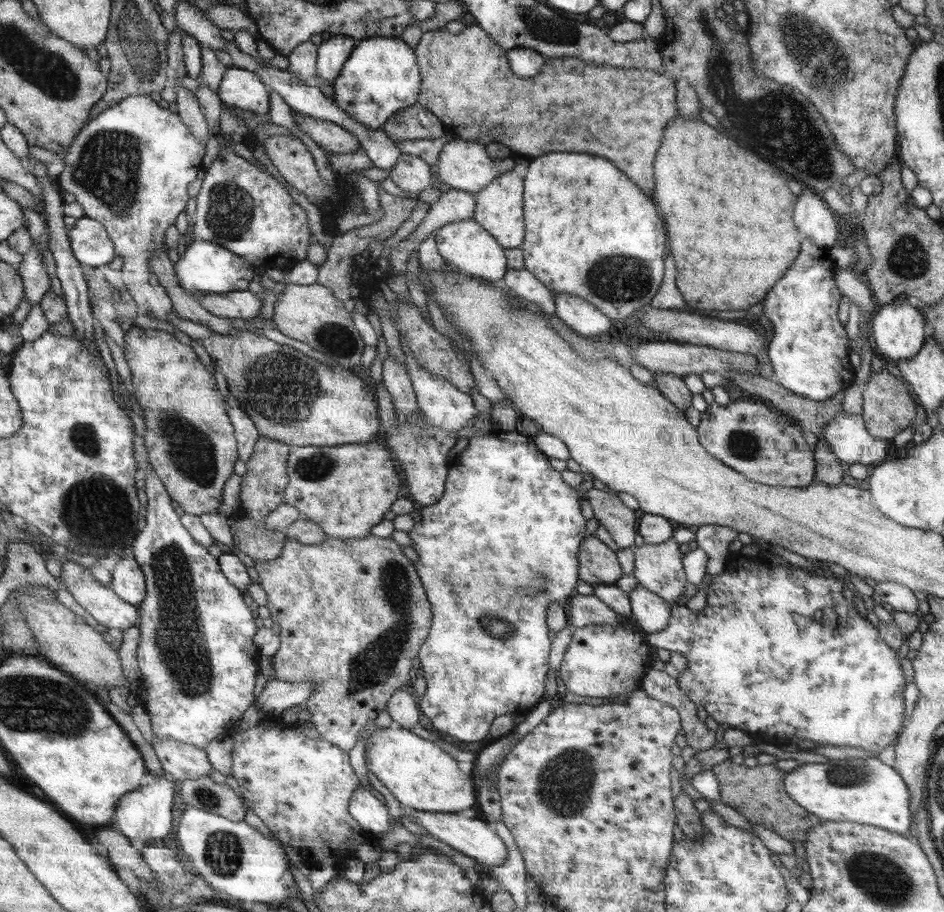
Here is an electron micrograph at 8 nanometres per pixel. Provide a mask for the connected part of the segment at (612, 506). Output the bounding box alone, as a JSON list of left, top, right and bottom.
[586,487,640,549]

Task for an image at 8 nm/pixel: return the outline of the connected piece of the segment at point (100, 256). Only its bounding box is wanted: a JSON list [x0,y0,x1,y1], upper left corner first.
[69,216,116,266]

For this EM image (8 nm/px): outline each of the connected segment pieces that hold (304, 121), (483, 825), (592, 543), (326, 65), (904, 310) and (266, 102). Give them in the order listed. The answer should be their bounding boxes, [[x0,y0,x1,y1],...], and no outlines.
[[292,110,361,154],[405,807,508,868],[581,534,622,585],[317,34,356,82],[870,298,926,362],[217,66,270,116]]

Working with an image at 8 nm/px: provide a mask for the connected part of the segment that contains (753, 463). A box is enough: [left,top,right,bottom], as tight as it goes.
[697,400,817,488]

